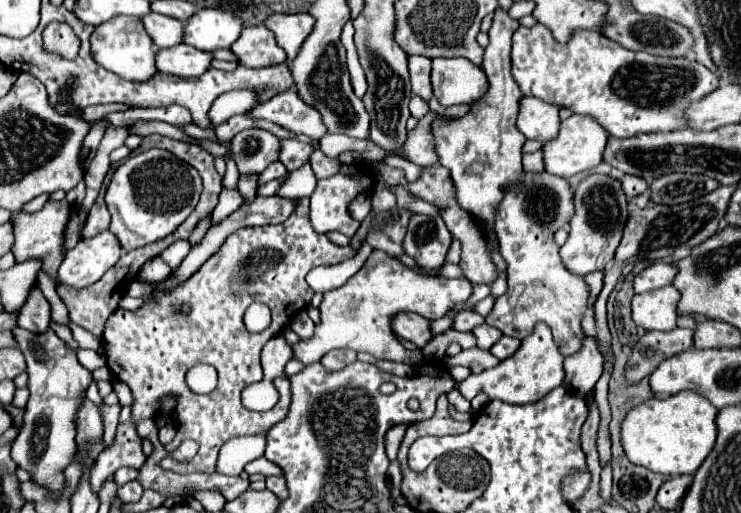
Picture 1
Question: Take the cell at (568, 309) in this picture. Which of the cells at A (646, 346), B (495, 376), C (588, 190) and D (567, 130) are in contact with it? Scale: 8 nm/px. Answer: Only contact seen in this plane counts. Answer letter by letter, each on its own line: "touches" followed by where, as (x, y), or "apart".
A: apart
B: touches (551, 333)
C: touches (566, 267)
D: touches (555, 175)

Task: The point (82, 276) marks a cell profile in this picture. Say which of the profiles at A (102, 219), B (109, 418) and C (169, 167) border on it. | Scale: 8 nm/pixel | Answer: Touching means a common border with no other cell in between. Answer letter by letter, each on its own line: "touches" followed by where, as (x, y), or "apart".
A: touches (94, 235)
B: apart
C: touches (116, 238)

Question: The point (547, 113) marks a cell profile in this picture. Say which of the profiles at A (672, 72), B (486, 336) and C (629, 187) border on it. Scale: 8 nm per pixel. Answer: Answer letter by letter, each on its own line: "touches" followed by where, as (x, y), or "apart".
A: touches (542, 100)
B: apart
C: apart

